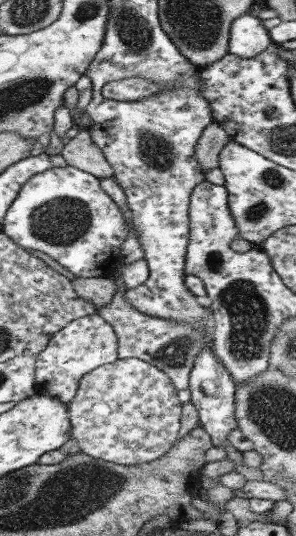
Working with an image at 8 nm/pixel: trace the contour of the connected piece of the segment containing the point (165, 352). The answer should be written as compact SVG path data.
M115 281L117 290L113 300L97 313L111 324L118 336L118 358L144 360L165 372L178 391L189 388L190 372L201 346L204 345L204 334L187 323L140 313L124 298L124 293L128 290L127 285Z

